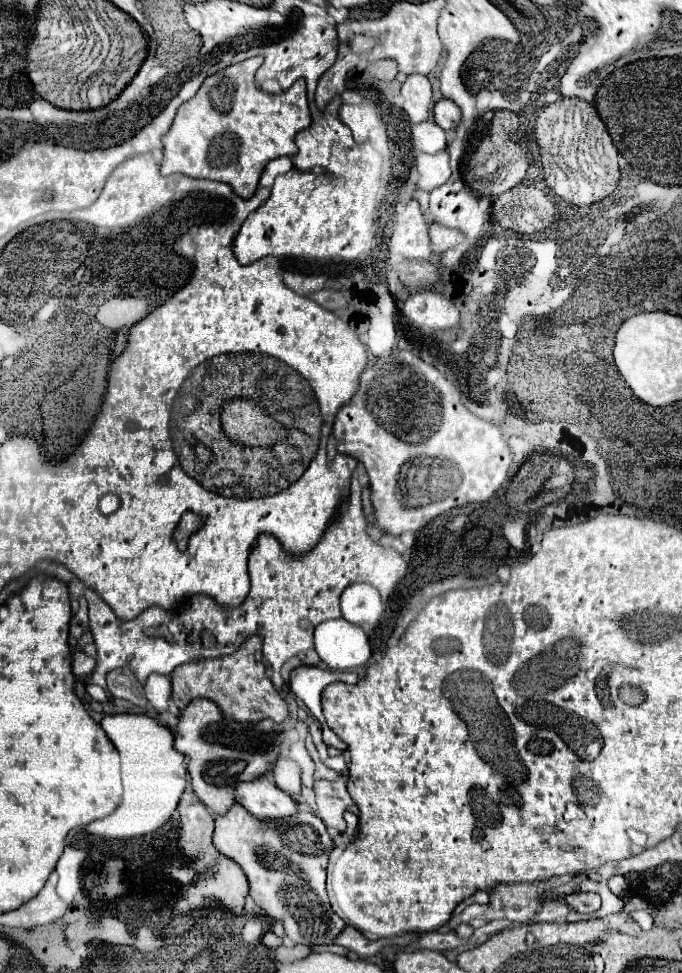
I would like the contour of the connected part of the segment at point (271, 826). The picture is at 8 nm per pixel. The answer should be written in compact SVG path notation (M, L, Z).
M235 802L227 814L215 816L213 844L243 868L261 914L271 922L281 922L295 944L331 944L345 928L345 922L331 912L325 892L327 858L333 840L323 820L313 812L299 810L287 818L259 820Z

